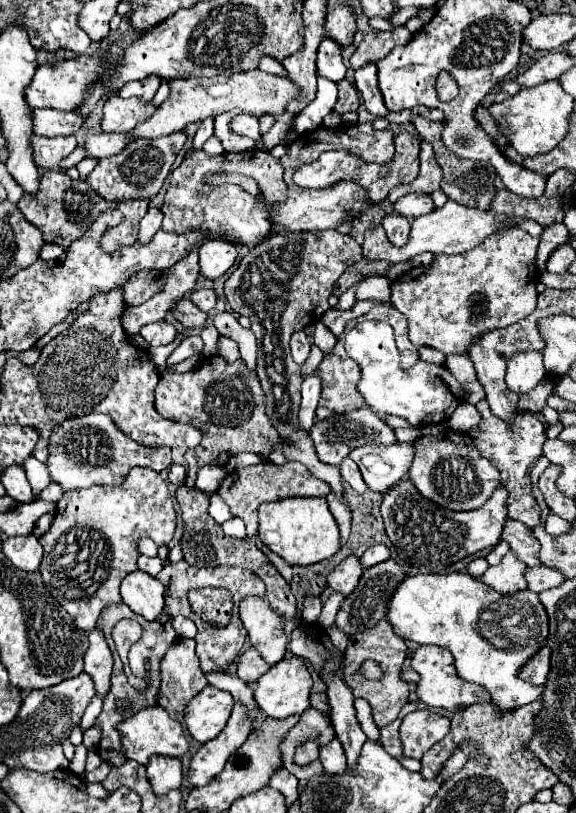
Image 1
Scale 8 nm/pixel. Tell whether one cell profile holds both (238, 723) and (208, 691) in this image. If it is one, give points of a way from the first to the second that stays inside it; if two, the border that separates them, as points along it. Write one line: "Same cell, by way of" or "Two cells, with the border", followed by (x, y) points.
Two cells, with the border (203, 743), (216, 738), (221, 733), (221, 730), (225, 728), (234, 708), (234, 703)

